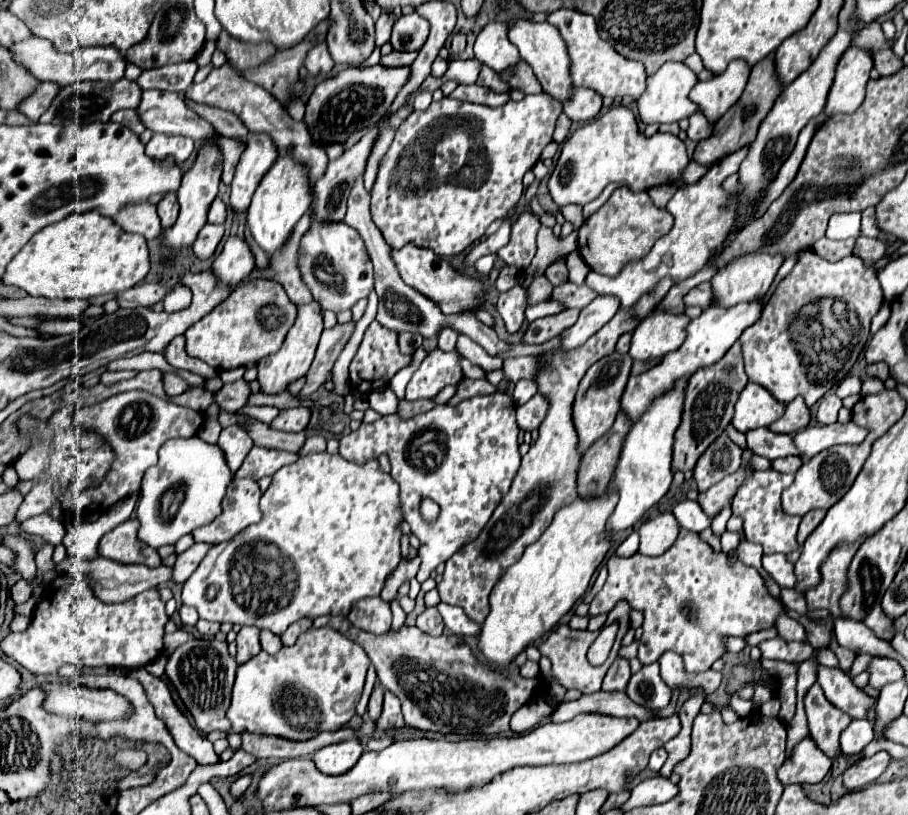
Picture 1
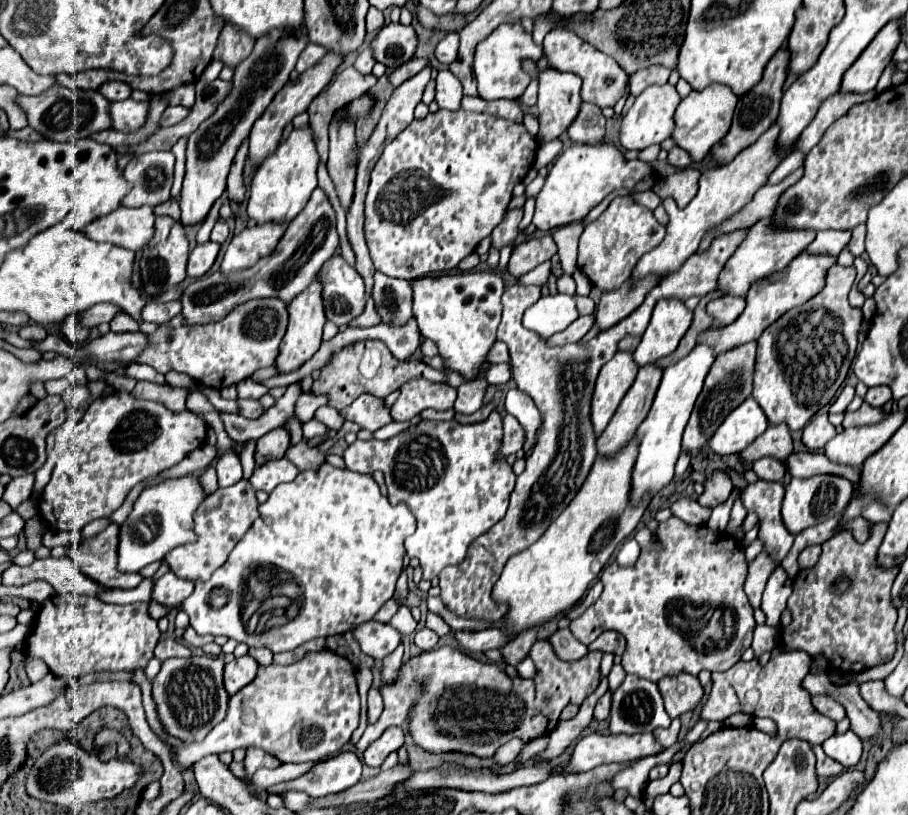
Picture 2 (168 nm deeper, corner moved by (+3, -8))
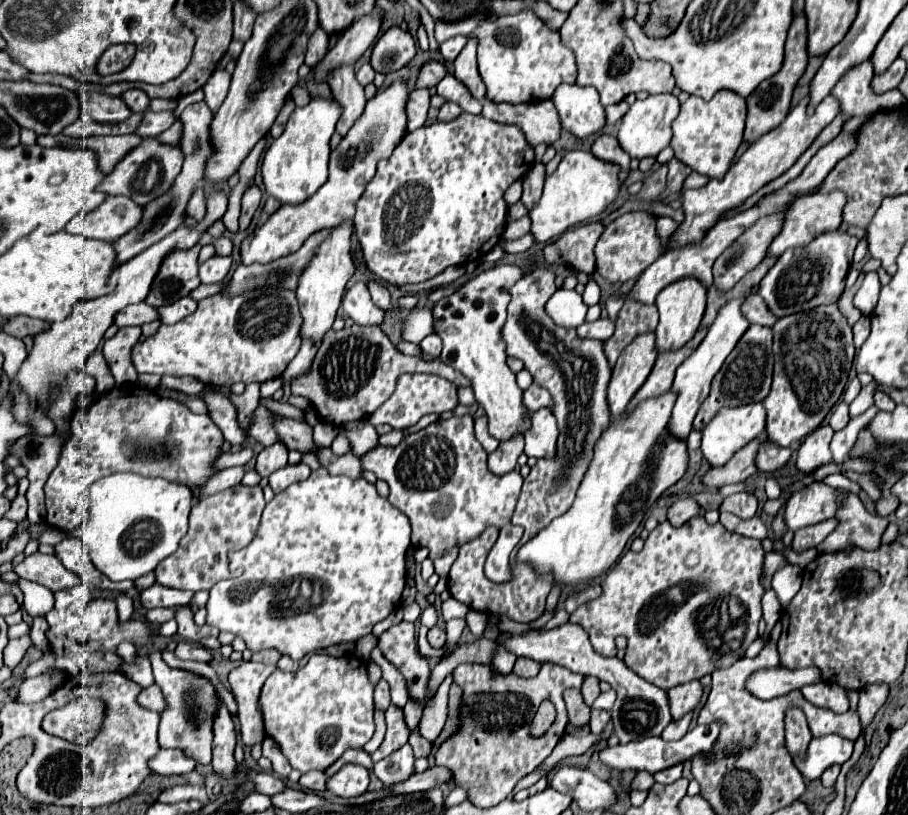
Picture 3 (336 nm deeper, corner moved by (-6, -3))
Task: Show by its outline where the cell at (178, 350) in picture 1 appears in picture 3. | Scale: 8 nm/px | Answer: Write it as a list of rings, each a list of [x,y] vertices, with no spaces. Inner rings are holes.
[[[259,405],[255,413],[253,413],[251,435],[253,435],[253,439],[257,439],[259,443],[263,443],[265,447],[281,441],[277,437],[277,431],[273,427],[272,415],[263,405]]]

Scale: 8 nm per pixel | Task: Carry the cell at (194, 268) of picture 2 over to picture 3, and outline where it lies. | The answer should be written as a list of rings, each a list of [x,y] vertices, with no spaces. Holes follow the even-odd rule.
[[[215,255],[213,259],[205,261],[199,267],[201,283],[205,283],[205,285],[209,285],[209,283],[221,283],[225,279],[225,275],[229,273],[229,269],[231,269],[231,257],[219,257],[219,255]]]

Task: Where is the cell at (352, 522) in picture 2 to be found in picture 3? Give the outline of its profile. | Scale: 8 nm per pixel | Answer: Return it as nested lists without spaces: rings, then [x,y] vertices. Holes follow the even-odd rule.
[[[319,467],[307,481],[293,483],[277,493],[263,511],[255,539],[245,549],[229,555],[229,569],[241,571],[241,575],[213,585],[207,603],[207,625],[241,637],[251,651],[277,649],[293,661],[301,661],[307,653],[329,645],[355,643],[369,635],[375,623],[383,621],[401,605],[401,593],[407,579],[405,553],[411,545],[409,537],[409,519],[387,499],[379,497],[375,485],[365,479],[331,475],[325,467]],[[295,579],[309,579],[313,593],[309,599],[293,599],[291,605],[283,605],[277,597],[277,587],[285,587]]]

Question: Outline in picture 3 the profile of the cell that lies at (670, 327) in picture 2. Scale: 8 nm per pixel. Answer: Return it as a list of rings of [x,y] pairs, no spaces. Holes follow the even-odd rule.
[[[683,277],[681,281],[675,281],[673,285],[667,285],[657,295],[655,305],[659,309],[659,325],[657,325],[657,331],[655,331],[659,353],[669,351],[669,349],[679,349],[693,337],[693,333],[697,331],[697,327],[703,319],[705,305],[707,305],[707,289],[695,277]]]

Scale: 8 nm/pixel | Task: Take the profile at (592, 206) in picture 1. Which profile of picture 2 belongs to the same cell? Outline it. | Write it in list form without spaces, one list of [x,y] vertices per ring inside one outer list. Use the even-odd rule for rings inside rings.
[[[652,190],[631,194],[630,197],[640,205],[643,205],[652,211],[661,204],[660,197]]]

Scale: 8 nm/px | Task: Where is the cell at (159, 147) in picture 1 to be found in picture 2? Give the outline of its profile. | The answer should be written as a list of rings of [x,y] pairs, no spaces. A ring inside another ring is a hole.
[[[148,152],[136,156],[124,168],[124,178],[134,184],[124,206],[156,206],[170,198],[174,178],[174,154],[172,152]]]

